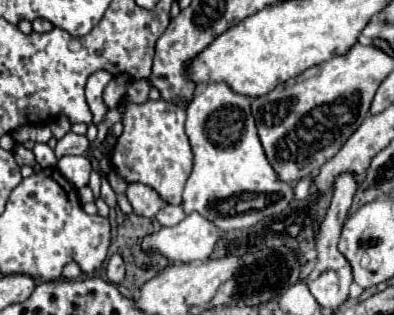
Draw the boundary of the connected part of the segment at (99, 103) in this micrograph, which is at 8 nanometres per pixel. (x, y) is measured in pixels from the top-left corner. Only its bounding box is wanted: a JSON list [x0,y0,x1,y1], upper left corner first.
[85,70,113,124]

